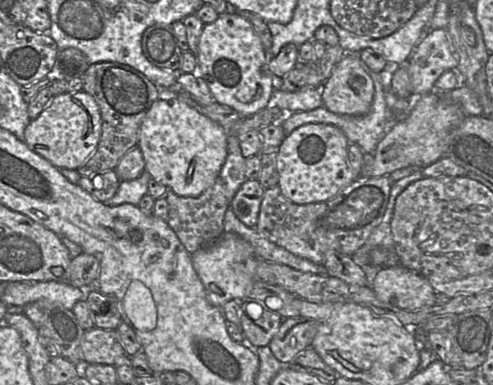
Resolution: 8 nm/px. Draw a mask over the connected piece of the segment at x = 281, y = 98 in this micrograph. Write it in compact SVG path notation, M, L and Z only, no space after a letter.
M273 76L274 91L267 107L278 107L292 112L315 110L323 106L320 90L316 87L304 87L299 91L286 92L281 89L281 77Z

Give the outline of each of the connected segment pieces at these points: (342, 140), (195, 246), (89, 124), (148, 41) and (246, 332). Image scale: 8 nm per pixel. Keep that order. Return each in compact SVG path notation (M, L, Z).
M305 124L286 136L278 148L278 186L295 204L325 202L337 196L358 177L348 163L349 142L341 129L329 124Z
M220 178L197 197L179 196L169 189L165 197L168 202L167 223L190 255L214 242L224 233L224 215L229 208L229 203Z
M84 90L55 96L25 129L25 143L56 168L78 170L95 152L101 136L101 114Z
M155 24L146 29L142 37L142 50L154 65L181 72L182 50L171 25Z
M254 300L262 306L262 314L254 319L249 316L244 302L241 305L242 316L240 328L247 342L256 347L268 346L272 338L278 332L283 318L270 310L262 301Z

